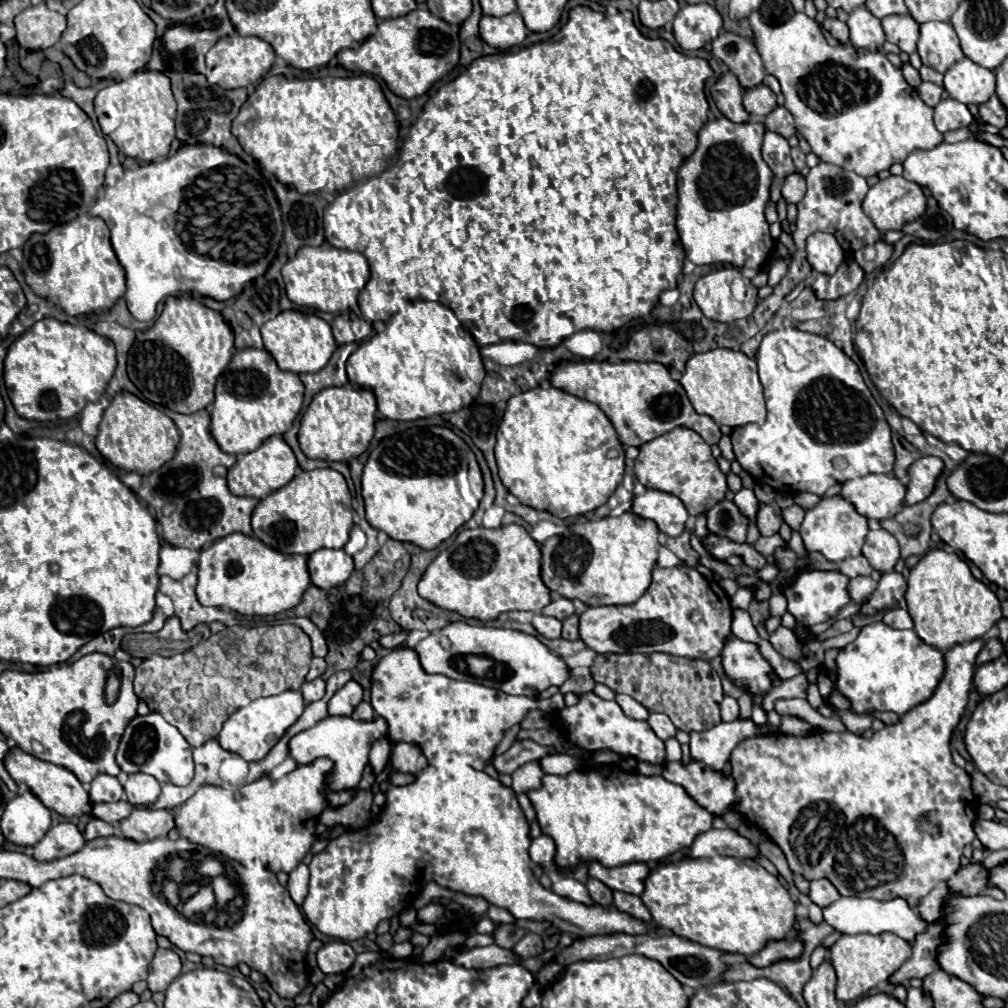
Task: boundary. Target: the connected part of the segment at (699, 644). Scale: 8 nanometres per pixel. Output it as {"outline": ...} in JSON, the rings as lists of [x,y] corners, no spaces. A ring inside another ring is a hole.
{"outline":[[[655,568],[653,582],[647,592],[629,606],[597,606],[587,608],[581,616],[579,634],[581,640],[595,652],[665,652],[683,658],[713,660],[721,654],[731,636],[731,602],[725,590],[703,578],[695,568]],[[699,610],[701,620],[691,622],[691,612]]]}

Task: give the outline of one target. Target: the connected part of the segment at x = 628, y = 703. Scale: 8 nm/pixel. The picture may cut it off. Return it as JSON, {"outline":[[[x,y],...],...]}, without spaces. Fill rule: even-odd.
{"outline":[[[617,694],[615,702],[623,708],[623,712],[627,716],[631,716],[635,720],[647,720],[647,716],[649,716],[649,710],[643,704],[639,704],[637,700],[633,700],[631,696],[627,696],[627,694]]]}

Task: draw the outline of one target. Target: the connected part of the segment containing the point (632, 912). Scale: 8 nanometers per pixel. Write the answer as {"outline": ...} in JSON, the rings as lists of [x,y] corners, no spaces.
{"outline":[[[613,892],[613,904],[615,904],[615,908],[617,908],[619,912],[625,912],[625,914],[629,914],[629,916],[637,918],[637,920],[643,920],[643,922],[651,920],[649,910],[647,910],[647,908],[645,908],[645,904],[641,902],[641,898],[639,898],[639,896],[635,896],[635,894]]]}

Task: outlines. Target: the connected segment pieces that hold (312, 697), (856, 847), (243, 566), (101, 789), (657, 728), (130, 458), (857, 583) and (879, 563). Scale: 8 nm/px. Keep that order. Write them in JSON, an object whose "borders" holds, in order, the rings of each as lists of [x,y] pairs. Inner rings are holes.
{"borders":[[[[317,678],[313,682],[305,682],[301,686],[301,694],[305,698],[305,702],[315,702],[315,700],[321,700],[325,696],[325,680],[323,678]]],[[[971,640],[967,644],[961,646],[953,646],[951,650],[945,652],[945,674],[939,682],[939,686],[935,688],[933,696],[915,706],[913,710],[909,710],[905,716],[901,716],[901,720],[893,726],[885,726],[883,730],[875,732],[871,738],[863,738],[851,732],[811,732],[807,736],[789,736],[789,734],[769,734],[769,736],[757,736],[753,740],[745,740],[745,744],[739,744],[733,750],[731,756],[731,766],[733,766],[733,778],[737,780],[737,810],[753,824],[761,826],[769,838],[779,844],[779,848],[783,850],[789,868],[793,872],[803,874],[807,880],[817,880],[817,878],[827,878],[831,880],[831,884],[839,890],[841,896],[857,896],[857,898],[875,898],[875,900],[891,900],[891,898],[903,898],[907,900],[907,904],[911,908],[915,908],[919,904],[921,898],[925,898],[939,882],[945,882],[949,876],[953,876],[959,868],[959,860],[963,856],[963,848],[967,844],[971,844],[977,834],[973,830],[973,824],[977,820],[977,802],[975,796],[971,792],[971,776],[953,764],[951,758],[951,750],[949,750],[949,740],[951,740],[951,732],[953,728],[959,724],[961,714],[965,710],[967,698],[969,698],[969,688],[971,688],[971,680],[973,680],[973,672],[975,672],[975,658],[979,654],[979,650],[983,648],[985,640]],[[921,820],[929,822],[929,824],[937,824],[941,826],[939,834],[933,836],[925,830],[919,830]]],[[[229,534],[215,540],[199,556],[197,598],[203,606],[235,610],[243,616],[271,616],[295,608],[309,588],[307,558],[301,554],[281,554],[257,538]]],[[[107,774],[95,776],[95,780],[91,782],[91,790],[89,790],[89,796],[93,802],[117,802],[123,798],[123,794],[125,790],[119,784],[119,780]]],[[[651,712],[649,716],[649,726],[653,728],[653,732],[657,734],[657,738],[661,740],[667,740],[667,738],[673,738],[677,734],[677,728],[673,726],[673,722],[669,720],[669,716],[665,714],[657,714],[657,712]]],[[[119,392],[103,414],[95,444],[113,466],[145,476],[173,458],[179,444],[179,430],[175,422],[155,406],[139,400],[131,392]]],[[[857,576],[849,582],[849,596],[853,602],[863,602],[871,596],[871,592],[877,588],[877,582],[871,576]]],[[[875,530],[867,534],[863,556],[871,562],[875,570],[885,574],[885,572],[893,572],[897,560],[901,558],[901,552],[897,540],[887,530]]]]}

